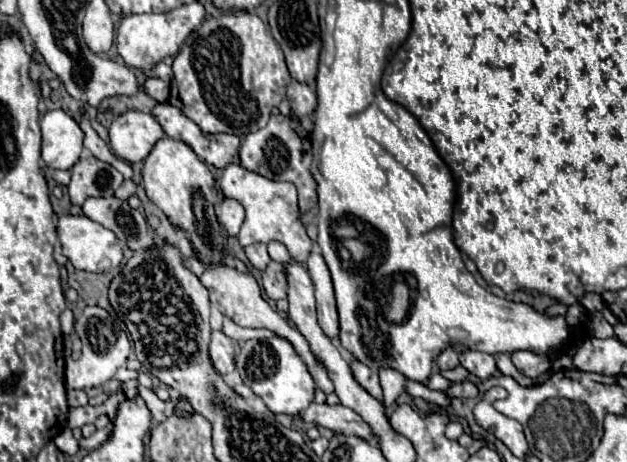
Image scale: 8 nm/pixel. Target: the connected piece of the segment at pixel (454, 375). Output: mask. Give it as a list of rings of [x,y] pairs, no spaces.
[[[456,367],[456,369],[452,370],[440,371],[440,374],[452,382],[458,383],[464,381],[464,379],[468,379],[468,375],[470,375],[464,367]]]

